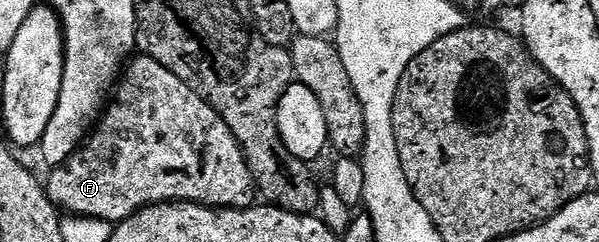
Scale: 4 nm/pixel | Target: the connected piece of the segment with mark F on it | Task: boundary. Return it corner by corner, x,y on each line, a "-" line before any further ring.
134,57
124,67
115,97
88,141
68,162
52,171
49,182
47,178
54,204
62,211
69,210
65,212
70,215
98,218
110,224
120,224
145,206
161,202
194,202
219,210
243,210
254,205
259,194
257,183
228,124
175,72
163,68
154,58
141,57

